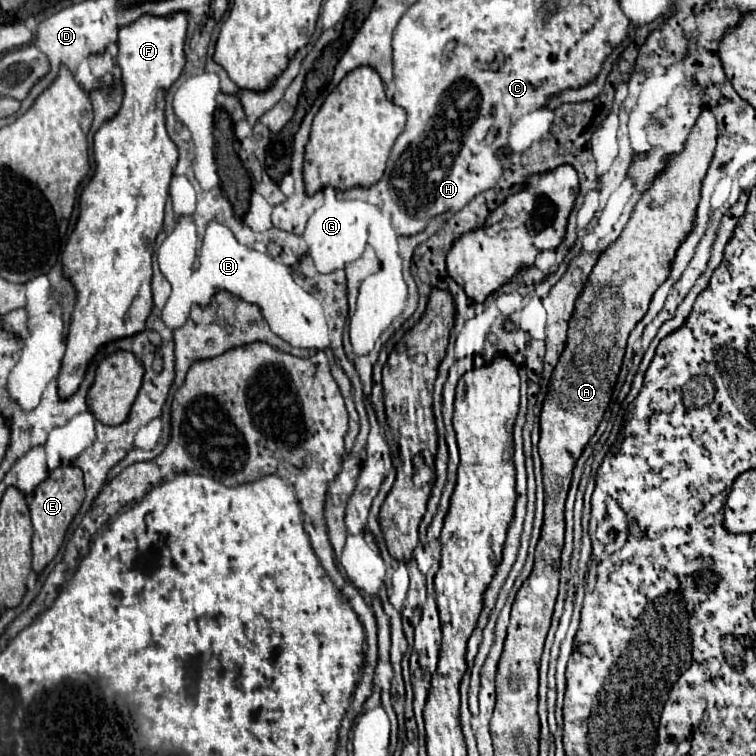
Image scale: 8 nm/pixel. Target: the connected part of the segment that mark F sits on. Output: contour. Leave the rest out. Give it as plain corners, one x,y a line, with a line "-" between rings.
174,12
166,18
144,14
132,24
120,26
118,30
118,56
116,62
122,70
122,106
114,118
106,120
94,134
94,160
96,170
92,180
84,186
80,194
80,214
72,236
68,238
66,250
62,254
64,274
72,280
78,300
72,312
72,322
68,330
68,346
58,374
58,390
62,398
74,394
82,382
82,374
90,364
96,350
112,340
134,336
144,330
146,318
152,310
152,246
162,230
164,206
168,200
168,184
178,160
178,148
166,132
164,104
168,88
178,80
186,64
184,44
186,44
188,12

